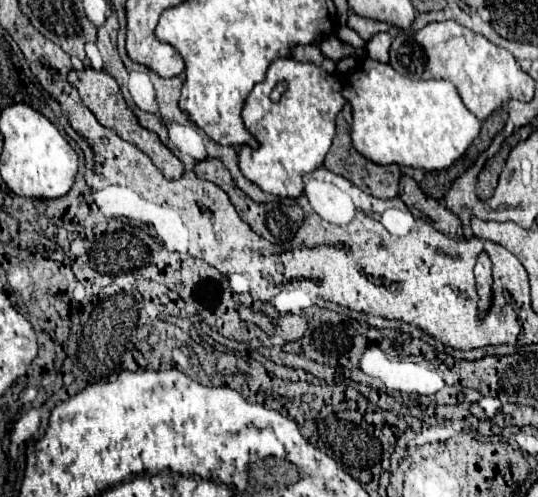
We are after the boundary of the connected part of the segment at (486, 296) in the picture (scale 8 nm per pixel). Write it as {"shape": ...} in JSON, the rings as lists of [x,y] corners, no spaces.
{"shape":[[[481,254],[477,258],[475,264],[475,280],[477,280],[477,306],[479,306],[479,320],[483,320],[483,316],[487,314],[489,306],[491,306],[491,284],[493,284],[493,276],[491,276],[491,260],[487,254]]]}

